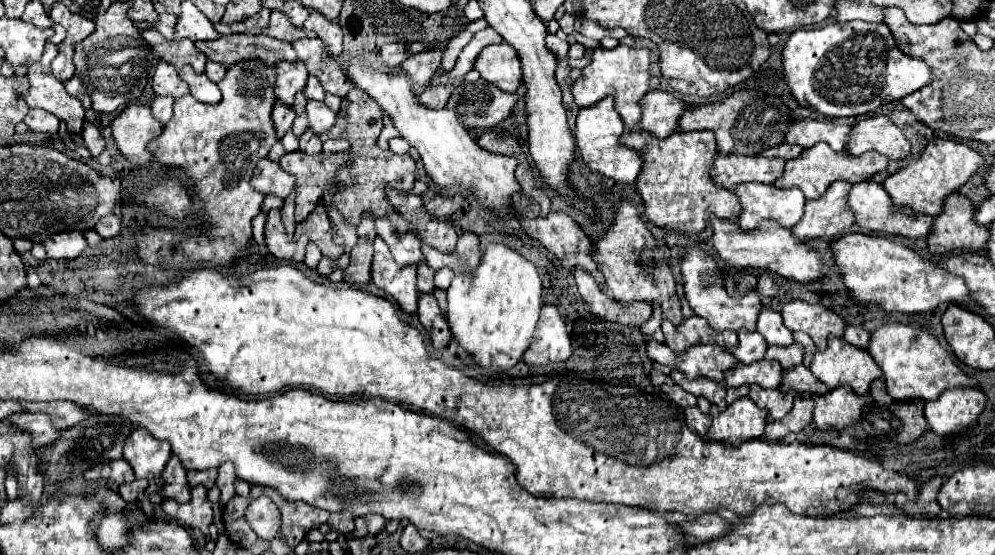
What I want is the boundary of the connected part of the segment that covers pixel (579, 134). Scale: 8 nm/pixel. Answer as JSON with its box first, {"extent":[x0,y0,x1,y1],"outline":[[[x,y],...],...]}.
{"extent":[575,96,643,184],"outline":[[[607,96],[599,104],[595,104],[593,108],[579,110],[575,140],[577,140],[577,148],[581,152],[581,158],[585,160],[585,164],[593,172],[599,172],[599,174],[603,174],[615,182],[621,182],[621,184],[633,184],[637,180],[637,176],[641,174],[643,158],[641,158],[639,150],[627,148],[619,142],[623,128],[625,128],[623,120],[621,120],[619,112],[615,110],[615,98]]]}

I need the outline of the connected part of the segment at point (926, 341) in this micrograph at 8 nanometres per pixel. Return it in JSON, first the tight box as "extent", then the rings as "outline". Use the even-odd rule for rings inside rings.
{"extent":[867,322,979,400],"outline":[[[897,322],[883,324],[871,334],[867,352],[883,370],[887,392],[895,400],[935,400],[943,390],[951,386],[979,386],[975,380],[965,376],[959,366],[955,366],[951,354],[941,346],[941,342],[923,328]]]}

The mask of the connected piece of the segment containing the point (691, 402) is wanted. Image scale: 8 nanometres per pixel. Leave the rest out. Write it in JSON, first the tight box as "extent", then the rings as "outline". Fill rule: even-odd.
{"extent":[671,384,697,408],"outline":[[[677,384],[673,386],[673,392],[671,392],[671,398],[675,404],[679,404],[681,408],[687,408],[687,406],[695,406],[697,404],[697,396],[685,392],[683,388],[679,388]]]}

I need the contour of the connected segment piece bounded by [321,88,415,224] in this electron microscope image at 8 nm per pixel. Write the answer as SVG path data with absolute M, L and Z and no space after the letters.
M353 88L341 102L341 110L337 112L335 126L331 132L325 132L321 138L341 138L351 144L351 156L353 164L349 168L339 170L339 180L345 184L343 190L333 190L329 192L327 198L323 198L325 206L333 206L339 210L343 220L347 224L359 224L361 216L365 210L373 212L373 218L377 216L387 216L387 194L385 194L385 184L391 184L399 190L411 190L415 182L415 162L409 156L399 156L393 152L383 152L377 146L379 132L383 128L383 110L379 104L367 96L367 92Z

